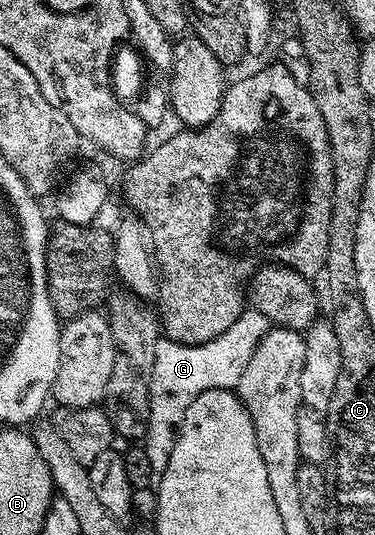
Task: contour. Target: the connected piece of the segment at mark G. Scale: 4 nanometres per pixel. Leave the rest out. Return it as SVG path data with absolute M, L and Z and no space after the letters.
M245 307L218 335L218 339L210 339L210 343L201 345L183 345L177 341L162 339L158 347L154 347L154 375L150 375L150 419L148 435L143 438L142 447L150 458L153 474L166 471L166 463L170 463L170 455L174 451L174 443L178 439L178 431L182 419L186 419L186 407L202 395L202 391L211 389L235 390L242 379L242 371L246 371L246 363L250 363L250 355L258 347L260 340L267 335L270 322L257 309Z

